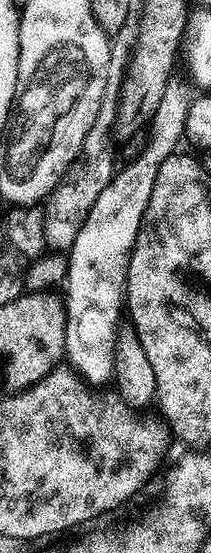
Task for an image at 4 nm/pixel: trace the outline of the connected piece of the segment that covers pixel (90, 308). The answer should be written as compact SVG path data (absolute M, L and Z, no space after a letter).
M170 77L163 90L163 97L152 114L147 124L145 146L135 157L126 161L114 173L114 176L103 188L99 197L88 211L88 216L80 227L79 235L75 238L67 255L69 257L68 274L66 276L65 291L67 298L65 305L64 357L72 371L87 384L103 384L114 377L116 364L114 354L117 349L117 333L119 331L119 318L123 316L126 275L129 273L130 254L133 252L134 243L137 241L139 226L142 216L146 212L147 202L150 201L151 191L154 189L155 178L158 177L159 167L166 158L178 151L179 142L184 139L187 113L195 95L194 87L188 79Z

